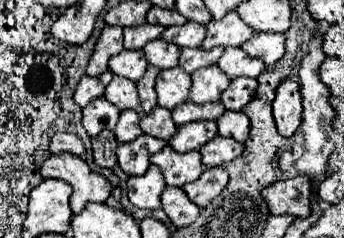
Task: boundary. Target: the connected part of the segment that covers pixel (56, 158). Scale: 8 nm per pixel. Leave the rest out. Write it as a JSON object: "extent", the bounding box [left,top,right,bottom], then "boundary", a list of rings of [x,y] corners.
{"extent":[40,153,112,215],"boundary":[[[68,153],[52,155],[46,159],[40,173],[42,177],[62,179],[72,185],[74,191],[70,197],[70,207],[74,215],[80,213],[88,203],[106,203],[112,193],[112,183],[106,177],[94,173],[84,159]]]}

